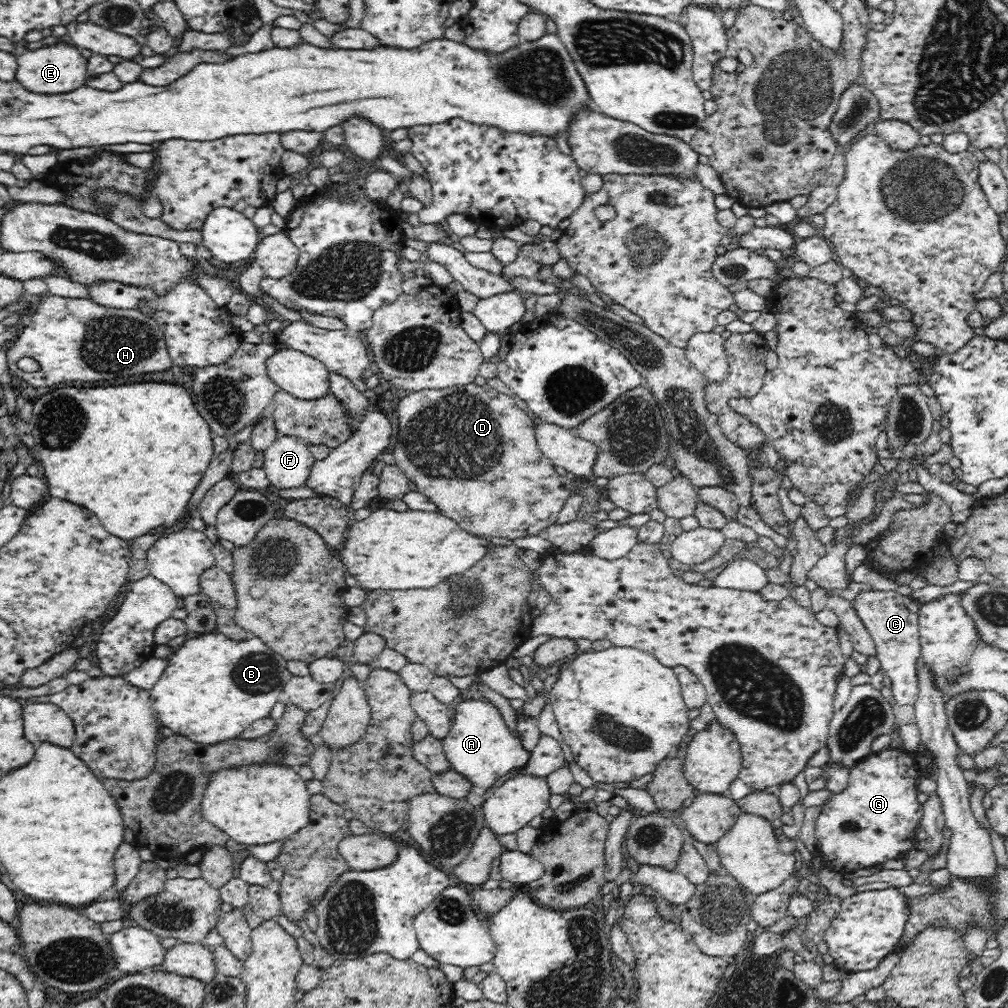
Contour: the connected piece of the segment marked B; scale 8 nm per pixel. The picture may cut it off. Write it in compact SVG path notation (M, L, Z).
M218 632L191 635L168 659L163 675L150 690L160 727L170 728L176 734L202 745L215 745L235 739L255 720L270 716L272 707L283 693L284 683L293 677L288 672L287 660L256 636L237 641Z

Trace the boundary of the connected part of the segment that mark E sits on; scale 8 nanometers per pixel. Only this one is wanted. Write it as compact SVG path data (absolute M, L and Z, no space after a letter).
M69 42L58 43L39 49L25 50L22 56L17 57L17 72L15 80L38 94L64 94L72 92L84 85L87 74L87 60L78 52L74 44Z

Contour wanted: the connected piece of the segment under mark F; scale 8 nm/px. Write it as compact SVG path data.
M280 435L263 454L268 481L280 489L302 487L316 461L307 443L296 436Z

